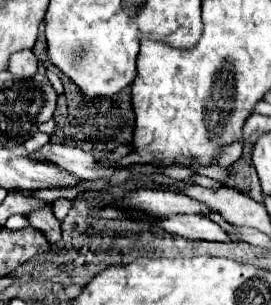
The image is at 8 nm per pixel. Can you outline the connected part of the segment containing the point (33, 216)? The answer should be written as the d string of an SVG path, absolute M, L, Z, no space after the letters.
M44 207L44 209L36 209L28 215L28 221L34 229L38 229L50 245L56 245L62 237L62 229L60 229L60 223L56 221L54 213L50 207Z

